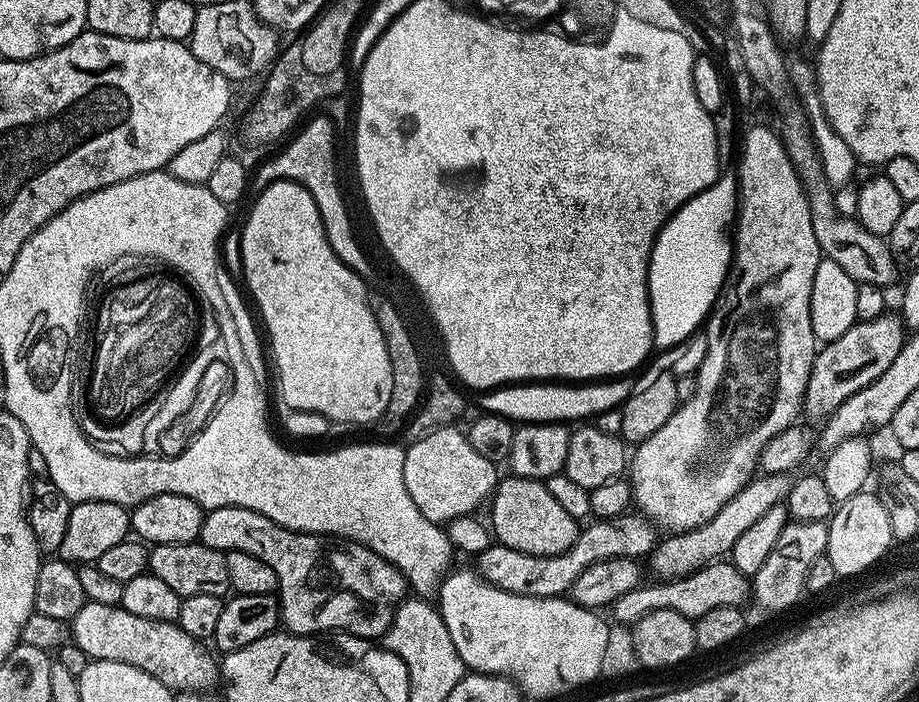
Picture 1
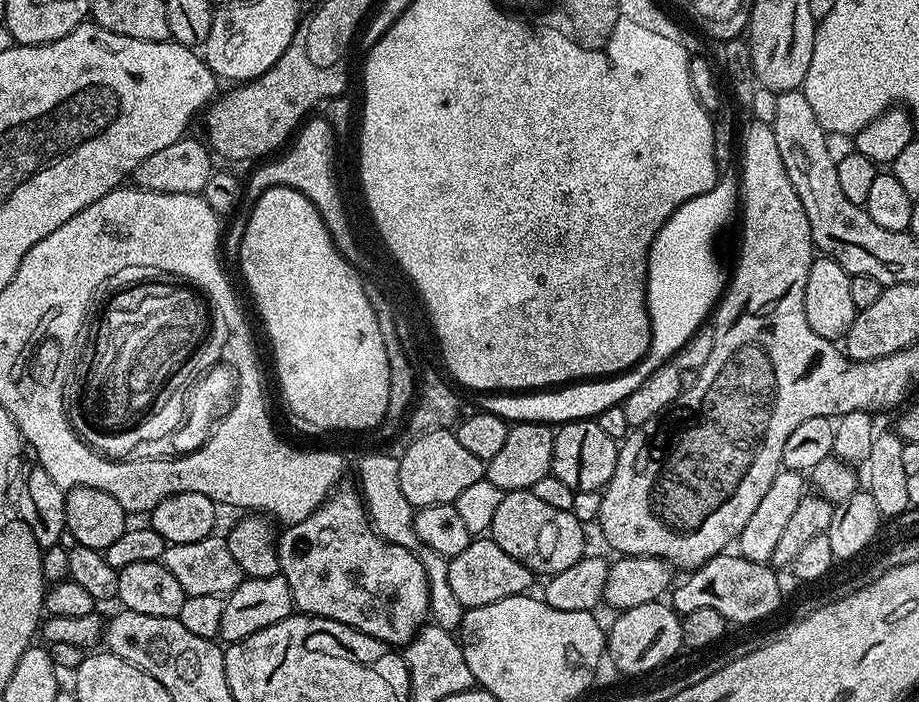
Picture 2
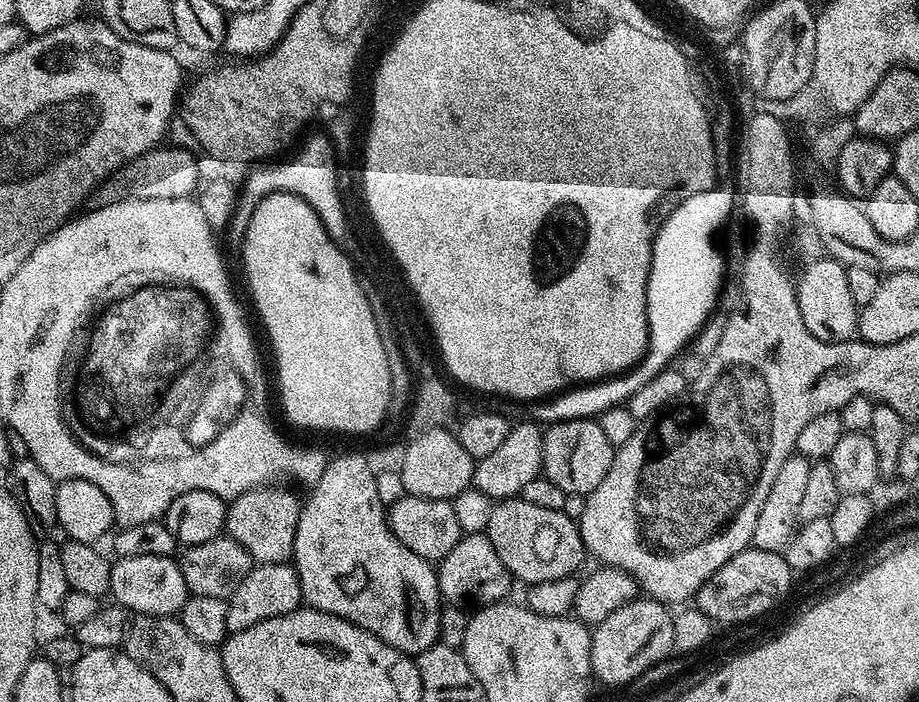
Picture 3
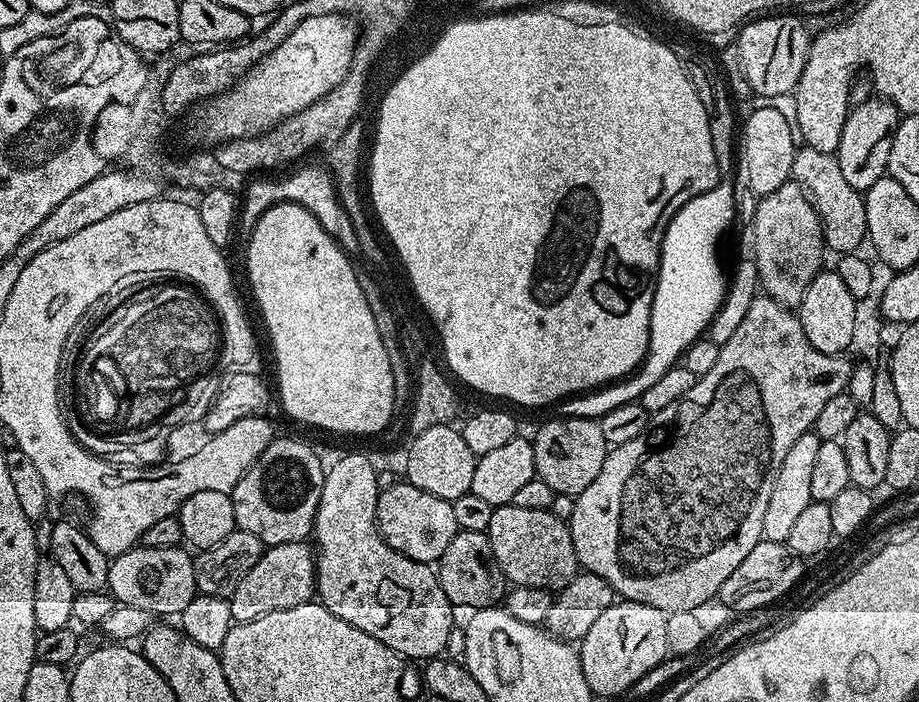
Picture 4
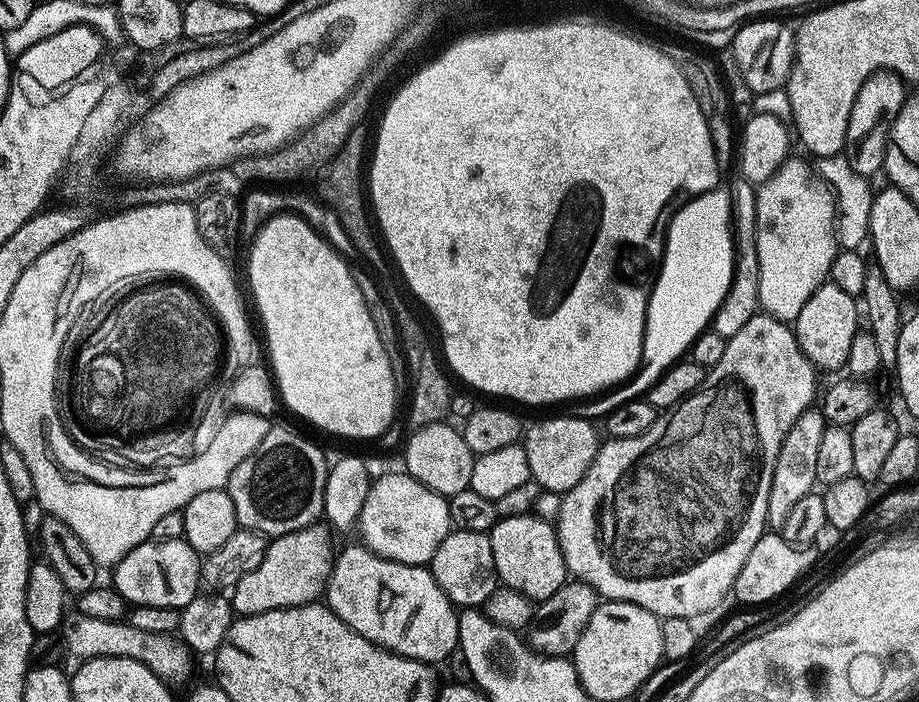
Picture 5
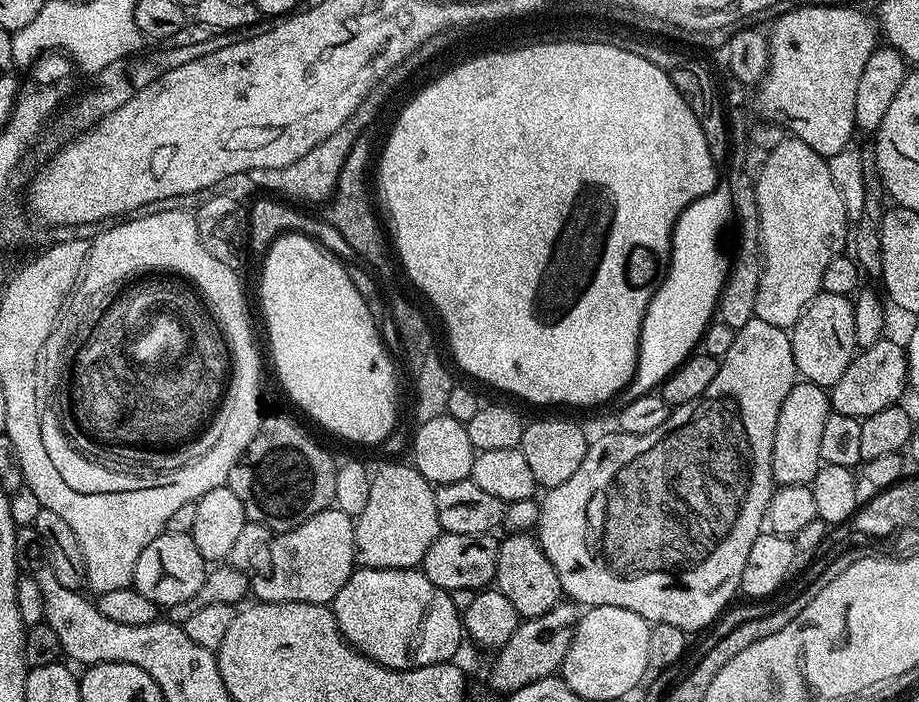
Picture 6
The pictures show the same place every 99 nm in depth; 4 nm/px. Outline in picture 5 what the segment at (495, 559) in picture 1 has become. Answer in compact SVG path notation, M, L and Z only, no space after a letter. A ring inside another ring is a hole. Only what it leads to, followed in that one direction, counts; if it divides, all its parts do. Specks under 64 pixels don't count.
M452 530L434 552L430 571L453 605L464 608L482 606L498 587L491 535L488 532Z

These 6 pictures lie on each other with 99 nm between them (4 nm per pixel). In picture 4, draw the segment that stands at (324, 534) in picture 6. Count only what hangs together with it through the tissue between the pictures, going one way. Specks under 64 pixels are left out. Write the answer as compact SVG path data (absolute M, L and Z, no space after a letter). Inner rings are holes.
M303 540L265 547L254 562L254 570L238 582L228 600L233 621L253 620L274 610L290 610L290 606L307 604L316 590L316 558L313 549Z

